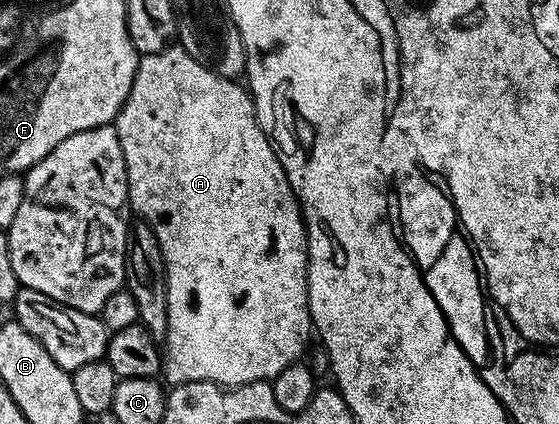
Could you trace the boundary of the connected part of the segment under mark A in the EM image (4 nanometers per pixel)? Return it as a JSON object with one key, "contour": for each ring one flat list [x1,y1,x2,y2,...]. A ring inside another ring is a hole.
{"contour":[[171,45,165,51,160,53,152,53,151,55,141,56,138,60,138,68,136,69,136,77,132,81,132,89,128,93,128,97,124,101,124,105,118,110,118,118,116,126,118,136,120,137,120,149,124,153,124,161,126,162,126,180,130,186,130,198,128,207,131,212,138,214,139,220,145,221,152,229,152,233,156,233,156,241,160,241,160,249,164,253,164,265,166,266,166,284,168,285,168,329,164,340,164,375,171,380,171,384,191,383,192,381,204,381,205,383,217,383,219,387,232,388,243,387,250,382,272,381,280,373,280,369,284,369,290,363,299,362,303,358,302,350,306,347,310,335,312,339,312,324,310,321,310,298,308,297,308,281,306,280,306,265,308,256,306,253,306,225,302,222,302,211,298,208,298,198,292,193,292,185,288,185,288,177,284,173,284,169,278,160,278,152,275,144,272,142,271,136,262,132,262,127,258,124,258,119,254,116,256,104,247,88,241,82,233,79,225,79,216,73,212,73,212,69,204,69,204,65,200,65,200,61,196,61,187,51,182,50,181,46]]}

